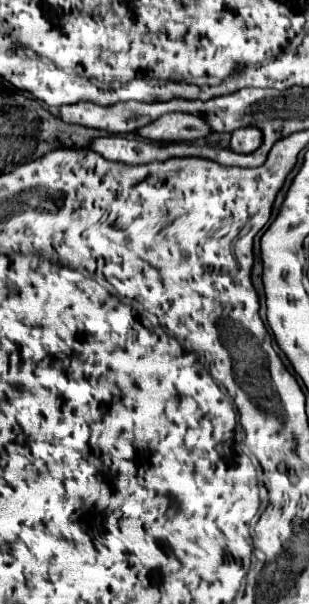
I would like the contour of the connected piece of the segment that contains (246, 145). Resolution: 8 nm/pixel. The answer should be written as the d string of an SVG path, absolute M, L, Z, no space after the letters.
M257 126L239 128L231 136L231 150L241 152L241 154L249 154L249 152L257 150L261 146L261 142L263 142L263 132Z

